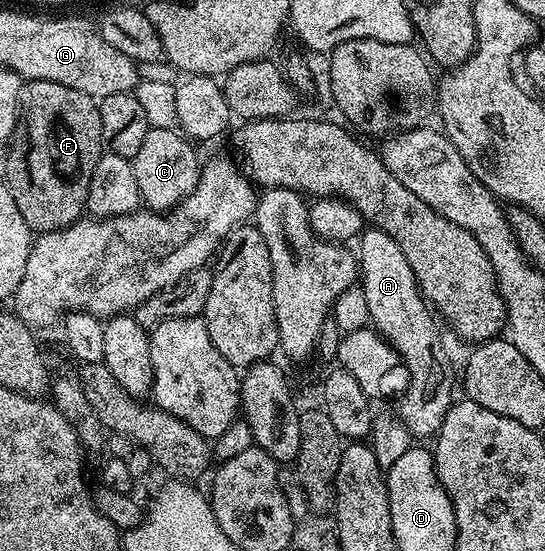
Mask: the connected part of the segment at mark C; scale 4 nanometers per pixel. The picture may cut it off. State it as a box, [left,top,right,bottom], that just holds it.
[130,126,202,213]

